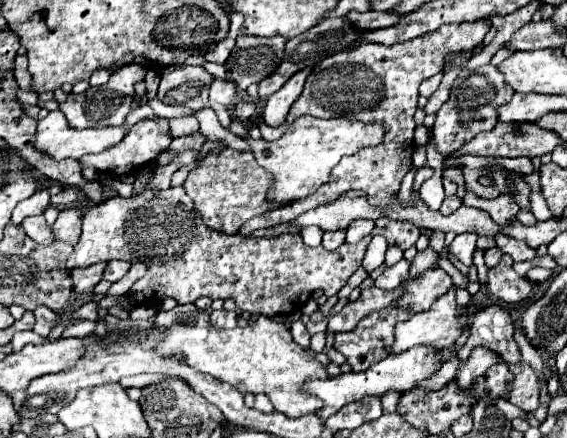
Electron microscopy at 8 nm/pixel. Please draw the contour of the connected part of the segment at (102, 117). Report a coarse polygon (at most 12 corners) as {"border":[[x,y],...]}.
{"border":[[142,65],[58,103],[74,129],[122,125]]}

